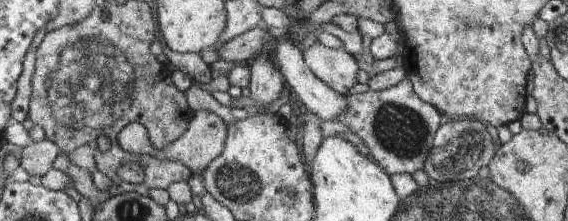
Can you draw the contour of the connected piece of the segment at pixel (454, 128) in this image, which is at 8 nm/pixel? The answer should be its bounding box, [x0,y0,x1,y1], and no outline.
[423,120,494,182]

